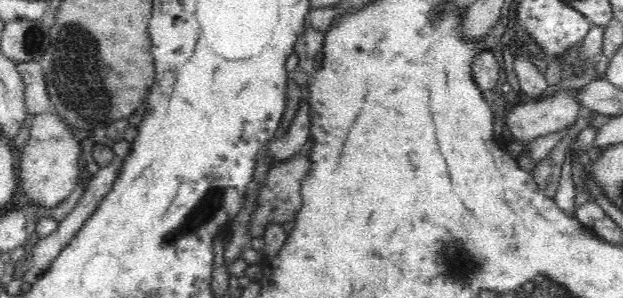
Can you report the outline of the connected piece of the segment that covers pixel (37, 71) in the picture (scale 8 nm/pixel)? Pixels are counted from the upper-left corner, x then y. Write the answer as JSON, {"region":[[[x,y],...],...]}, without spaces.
{"region":[[[40,60],[18,63],[18,72],[25,82],[25,106],[31,115],[50,111],[47,82]]]}

